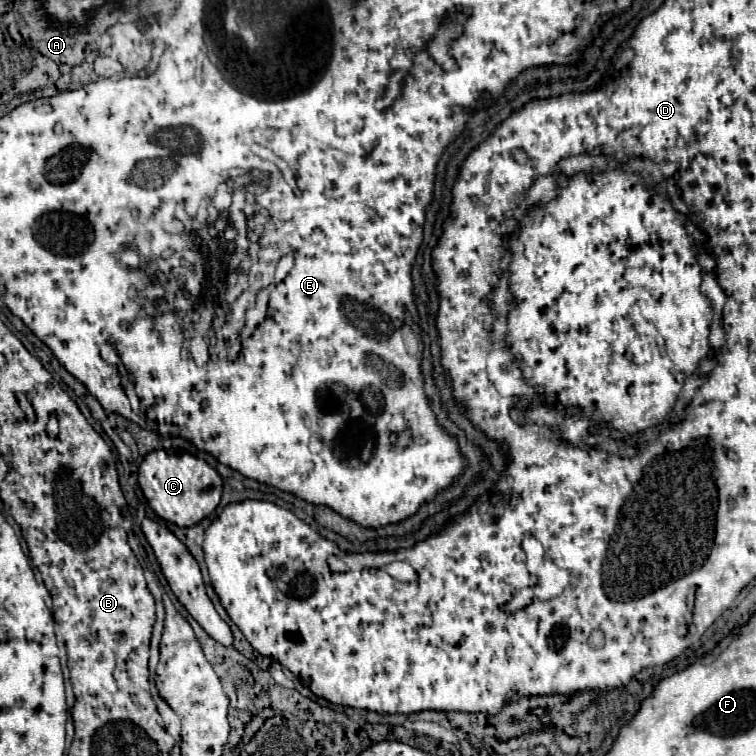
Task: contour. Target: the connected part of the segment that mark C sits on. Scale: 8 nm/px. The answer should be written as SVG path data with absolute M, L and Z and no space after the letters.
M151 451L143 459L139 467L139 485L151 509L161 519L175 523L177 527L193 527L195 523L209 517L217 509L223 491L219 473L203 459L197 459L189 453L175 455L169 451Z

